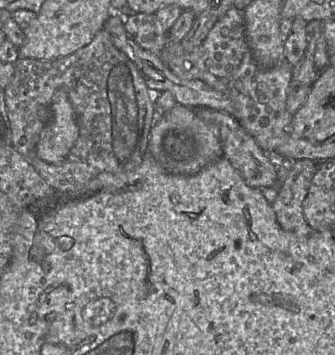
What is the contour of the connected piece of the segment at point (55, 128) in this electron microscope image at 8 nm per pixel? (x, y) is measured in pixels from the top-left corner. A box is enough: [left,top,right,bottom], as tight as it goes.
[36,89,79,164]

